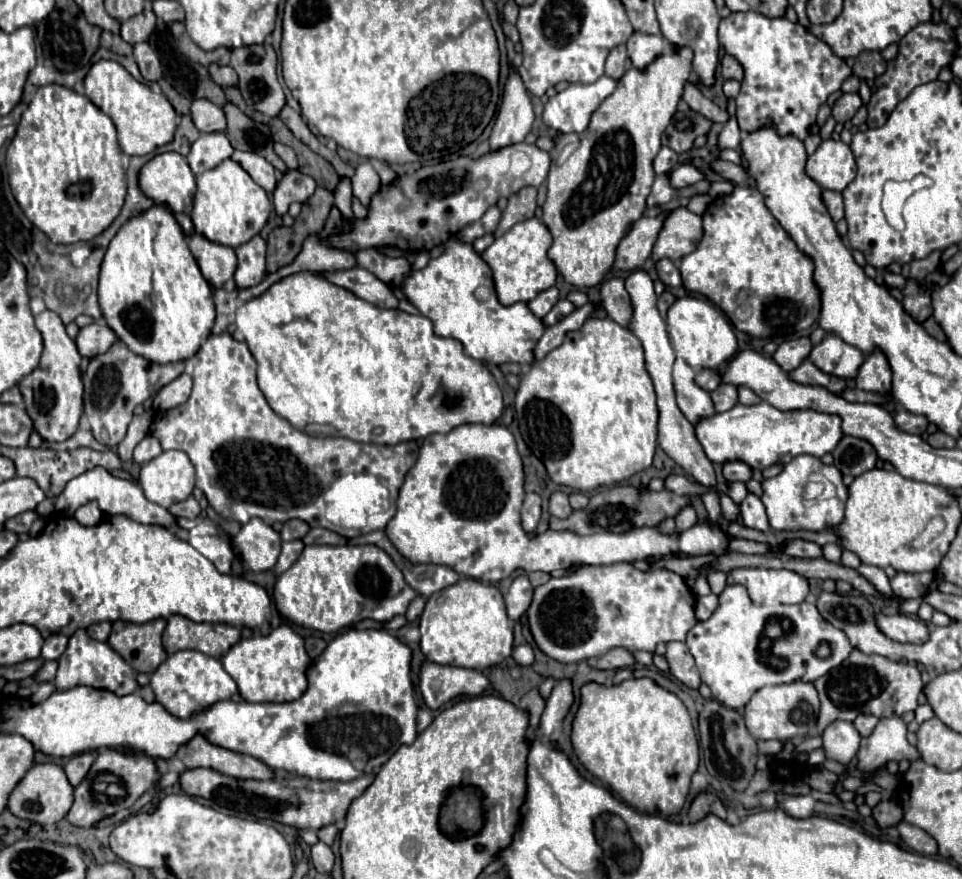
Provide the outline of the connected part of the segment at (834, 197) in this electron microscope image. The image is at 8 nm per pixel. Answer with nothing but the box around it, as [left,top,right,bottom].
[823,191,843,223]

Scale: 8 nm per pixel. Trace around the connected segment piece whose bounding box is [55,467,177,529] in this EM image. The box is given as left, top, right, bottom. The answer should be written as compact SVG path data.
M93 467L91 471L85 471L83 475L71 479L71 483L67 483L65 491L57 497L57 503L55 503L55 511L61 513L61 515L71 515L81 507L81 505L87 505L91 501L97 501L99 509L107 515L127 515L131 519L135 519L137 523L145 523L145 525L163 525L167 529L175 529L175 519L173 515L169 515L165 509L161 509L159 505L151 503L145 499L143 495L143 489L129 481L129 479L121 479L121 477L115 477L111 475L105 467Z

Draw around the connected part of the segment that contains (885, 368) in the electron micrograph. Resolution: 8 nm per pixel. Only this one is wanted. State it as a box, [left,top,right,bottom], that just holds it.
[855,351,891,395]

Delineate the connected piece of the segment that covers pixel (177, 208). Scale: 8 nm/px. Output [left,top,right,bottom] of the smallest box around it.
[139,151,195,213]

